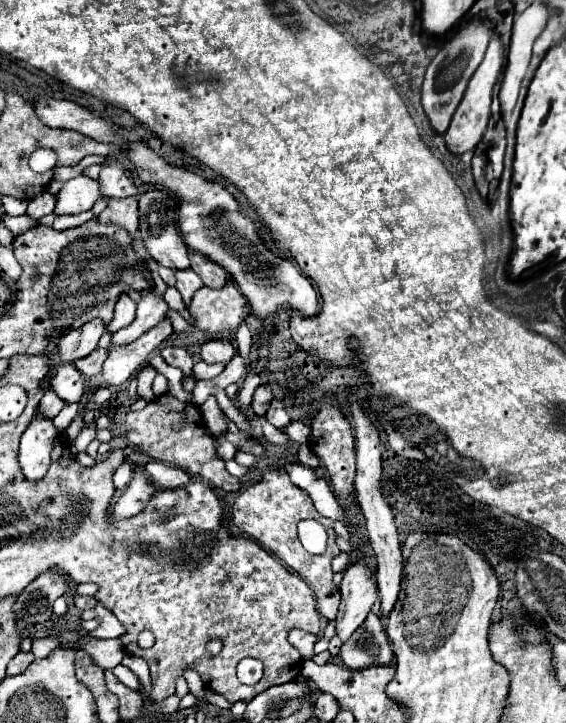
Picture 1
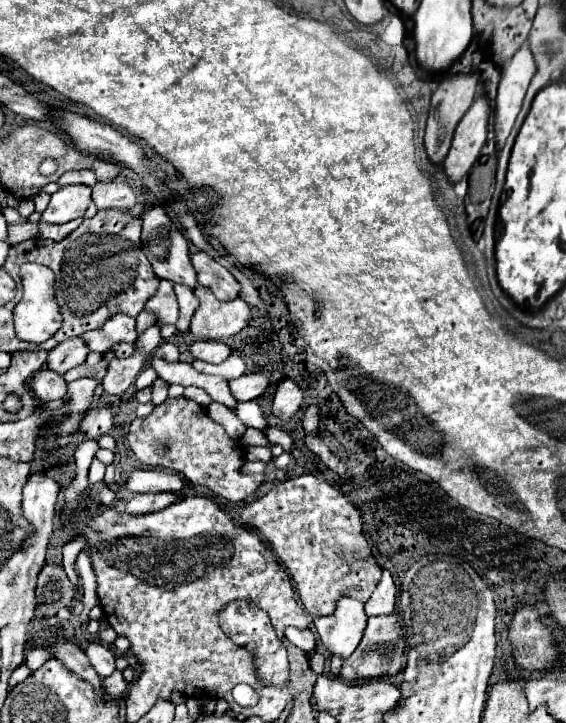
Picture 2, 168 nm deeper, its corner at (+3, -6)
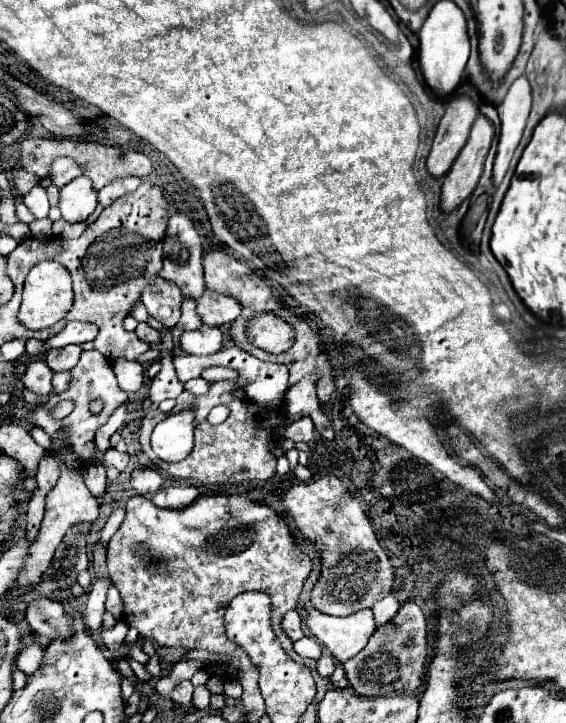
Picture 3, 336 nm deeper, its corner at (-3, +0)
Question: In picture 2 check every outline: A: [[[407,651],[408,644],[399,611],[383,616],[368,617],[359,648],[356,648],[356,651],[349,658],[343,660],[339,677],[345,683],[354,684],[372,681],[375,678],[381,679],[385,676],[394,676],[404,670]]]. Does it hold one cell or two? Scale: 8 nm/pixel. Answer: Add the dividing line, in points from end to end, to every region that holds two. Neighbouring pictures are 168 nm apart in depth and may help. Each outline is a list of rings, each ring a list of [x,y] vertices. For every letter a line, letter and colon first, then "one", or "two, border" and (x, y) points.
A: one

